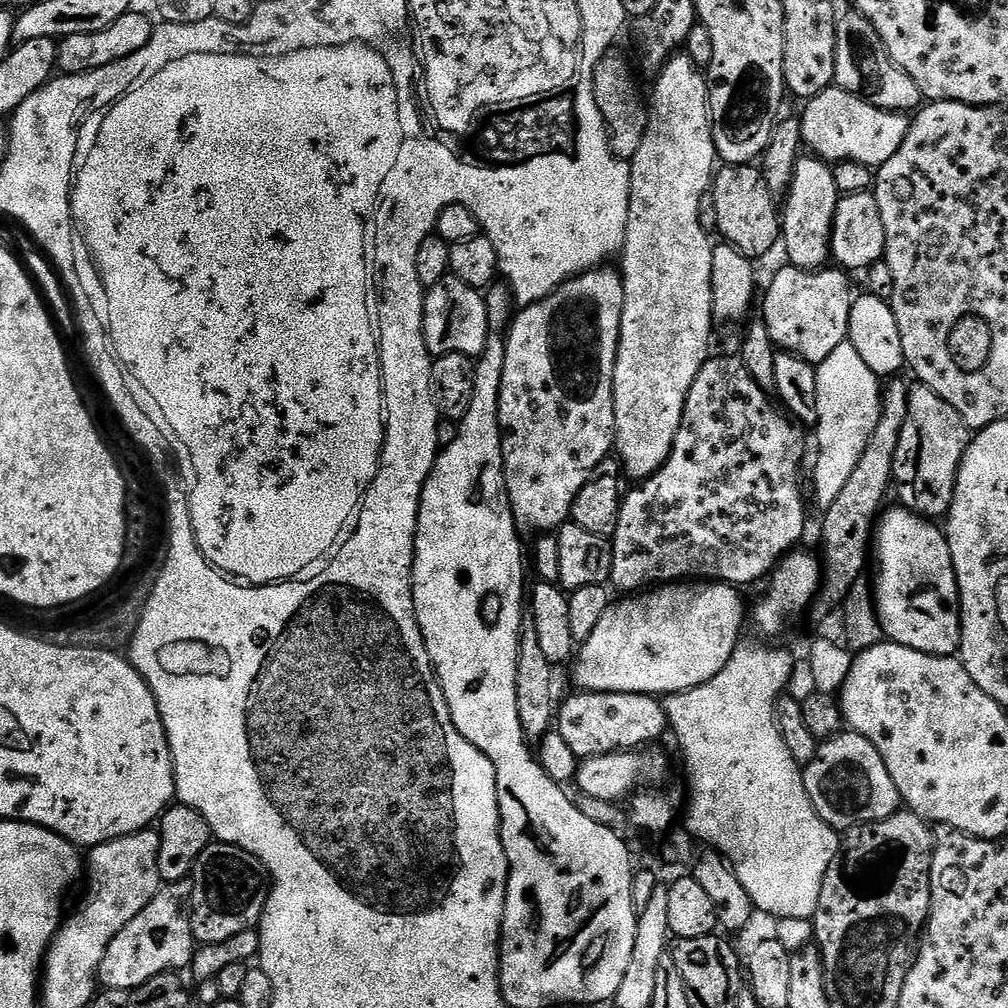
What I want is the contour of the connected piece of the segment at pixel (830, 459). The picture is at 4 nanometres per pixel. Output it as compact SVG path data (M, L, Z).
M845 342L830 354L821 364L816 365L818 374L818 422L814 425L816 444L820 453L816 456L816 477L812 480L812 496L817 509L830 507L834 498L846 486L858 458L866 450L870 438L880 421L882 407L882 380L862 362L858 350Z

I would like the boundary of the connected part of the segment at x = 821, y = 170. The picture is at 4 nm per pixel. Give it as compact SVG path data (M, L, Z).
M808 154L796 163L792 184L782 204L782 249L791 267L820 270L827 265L824 263L832 255L832 227L840 197L832 168L825 161Z

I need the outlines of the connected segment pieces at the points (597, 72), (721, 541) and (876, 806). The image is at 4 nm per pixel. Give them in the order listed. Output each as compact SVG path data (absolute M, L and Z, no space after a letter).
M613 48L600 59L591 73L595 102L609 132L609 144L617 159L631 160L642 144L650 115L646 98L640 92L636 78L623 54Z
M713 355L704 363L694 386L690 386L690 394L684 403L684 417L680 423L678 434L672 443L672 452L667 462L654 475L643 481L632 493L625 495L620 502L618 526L610 537L612 542L612 579L613 589L621 588L621 593L636 594L653 586L663 586L673 582L684 582L689 578L703 578L708 582L719 582L733 586L752 584L769 575L776 565L797 547L796 544L804 536L804 496L800 493L800 460L792 456L788 448L800 448L804 444L803 427L798 426L787 412L781 410L769 393L762 390L754 378L750 378L750 370L746 370L739 355Z
M845 730L816 749L814 762L803 769L804 785L818 814L834 829L847 830L857 824L872 824L901 811L902 801L890 770L876 747L858 733Z

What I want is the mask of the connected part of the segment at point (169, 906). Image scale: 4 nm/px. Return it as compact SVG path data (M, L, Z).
M179 880L173 884L161 883L158 894L142 910L142 914L136 915L131 922L126 922L122 930L118 930L118 938L106 946L106 954L102 958L100 967L99 983L104 988L114 990L126 990L132 992L141 988L146 982L150 982L159 976L179 973L179 968L187 969L192 962L192 956L196 953L197 942L192 933L192 886L188 880Z

